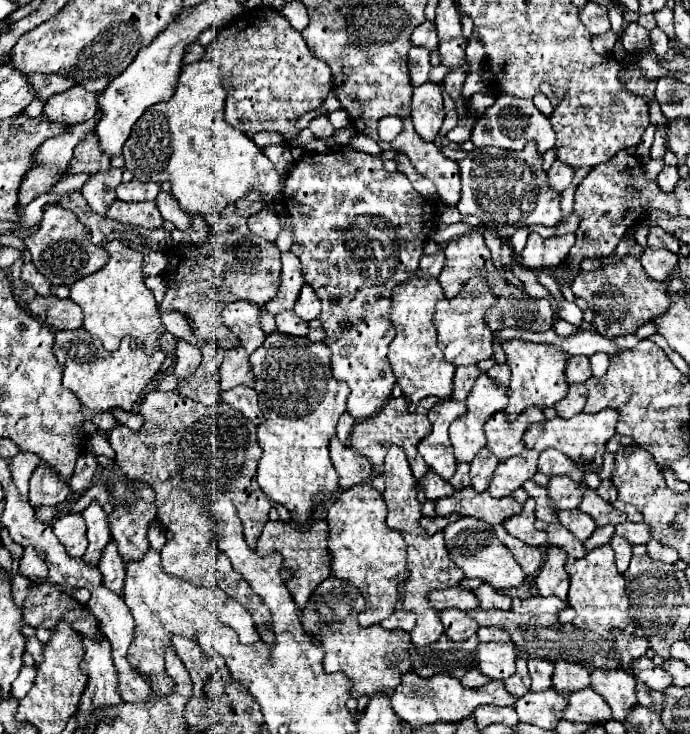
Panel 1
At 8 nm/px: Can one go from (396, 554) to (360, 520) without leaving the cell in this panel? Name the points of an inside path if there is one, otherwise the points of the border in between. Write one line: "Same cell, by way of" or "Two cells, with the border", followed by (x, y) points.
Same cell, by way of (373, 546)

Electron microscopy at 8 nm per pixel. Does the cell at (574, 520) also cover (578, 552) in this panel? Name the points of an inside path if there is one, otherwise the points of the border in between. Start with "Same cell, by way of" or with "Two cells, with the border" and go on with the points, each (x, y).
Two cells, with the border (559, 522), (560, 524), (563, 524), (574, 536), (576, 536), (578, 540), (583, 541)

